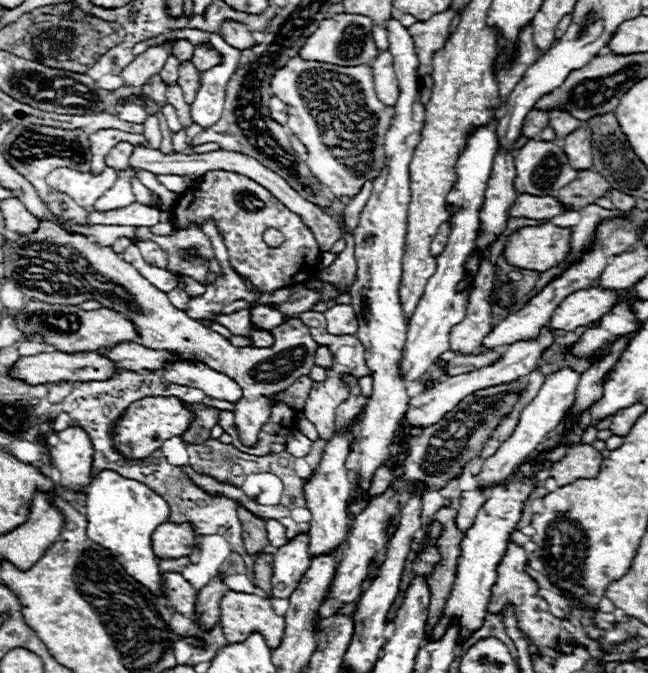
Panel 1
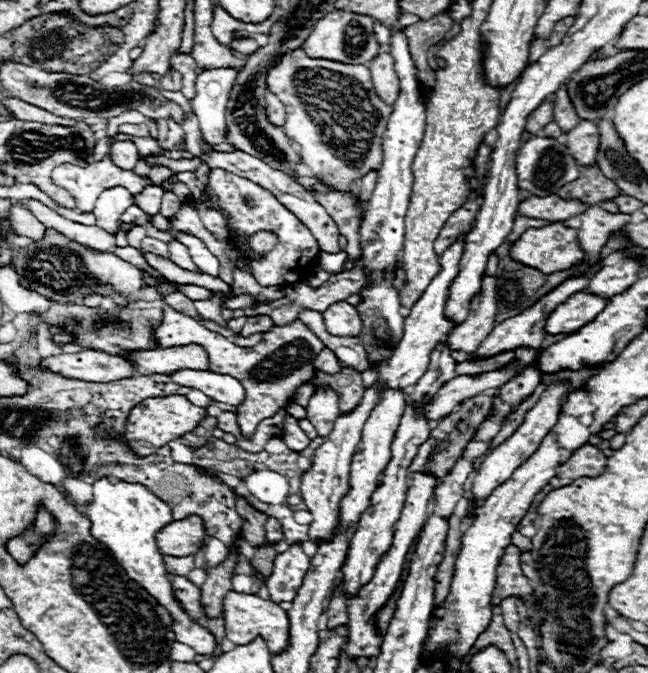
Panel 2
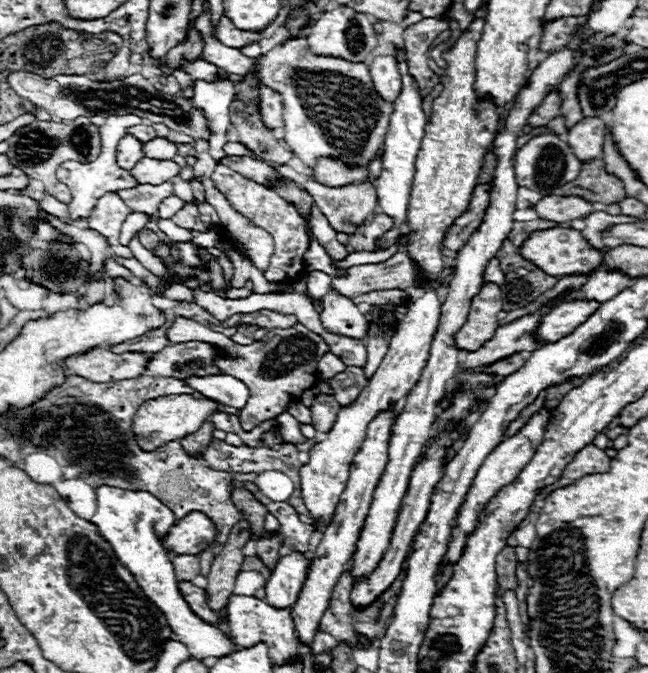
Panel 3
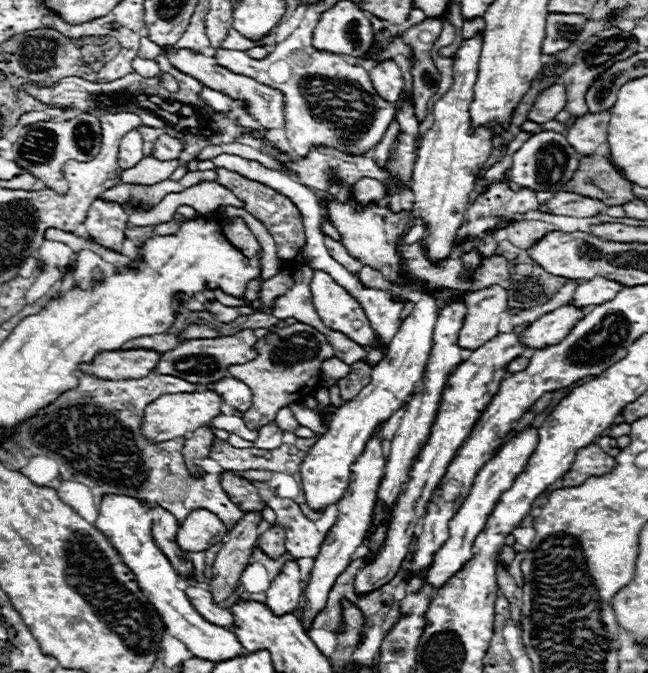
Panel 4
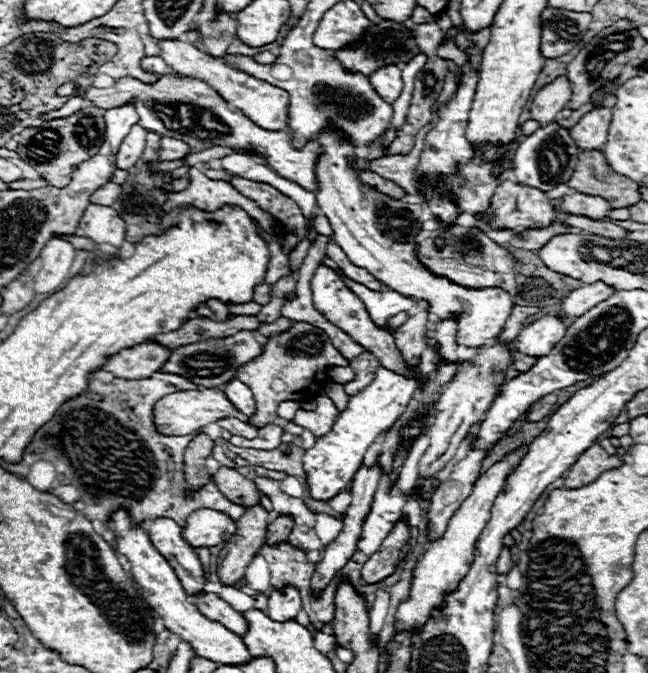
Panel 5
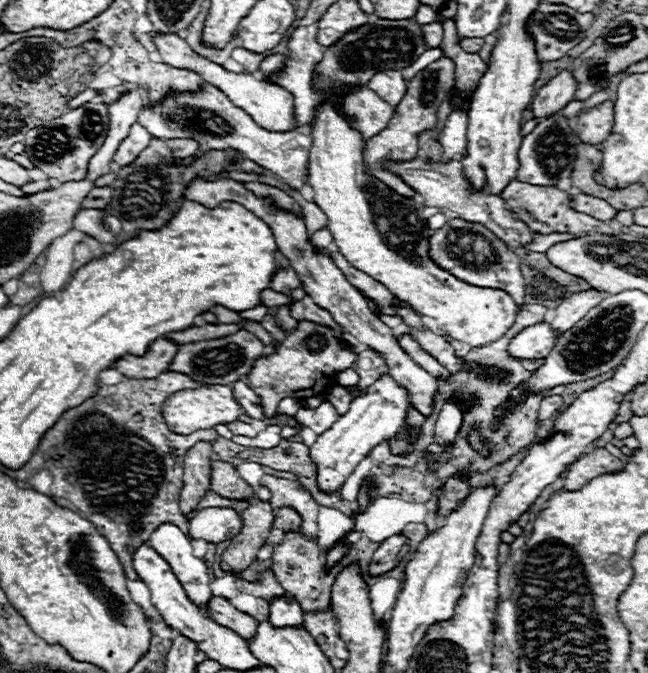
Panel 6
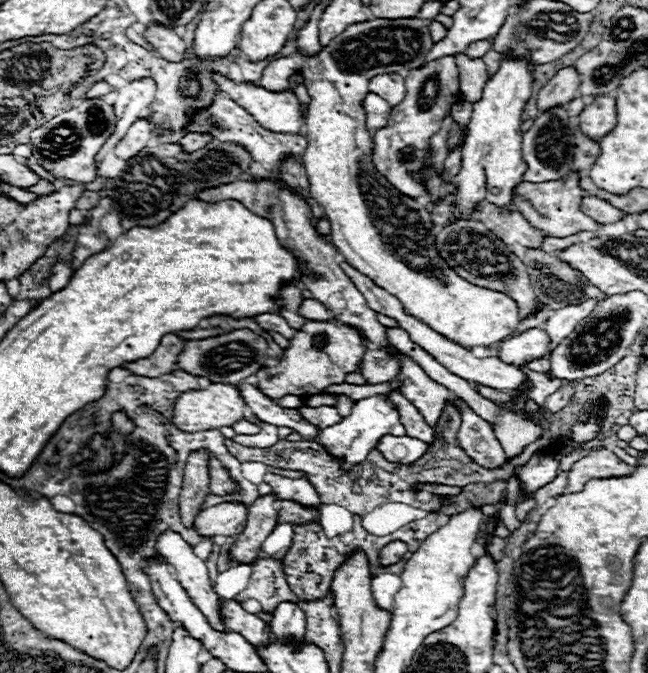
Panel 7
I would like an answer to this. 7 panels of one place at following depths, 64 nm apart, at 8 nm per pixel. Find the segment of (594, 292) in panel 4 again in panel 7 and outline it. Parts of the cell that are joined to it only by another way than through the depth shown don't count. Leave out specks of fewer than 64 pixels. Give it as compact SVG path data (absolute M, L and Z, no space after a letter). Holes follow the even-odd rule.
M586 300L582 304L572 304L572 306L566 306L566 308L560 308L560 310L554 310L554 314L548 318L544 330L550 338L550 344L548 344L548 354L550 356L556 346L568 336L574 332L574 328L578 326L580 320L584 320L596 306L596 300Z

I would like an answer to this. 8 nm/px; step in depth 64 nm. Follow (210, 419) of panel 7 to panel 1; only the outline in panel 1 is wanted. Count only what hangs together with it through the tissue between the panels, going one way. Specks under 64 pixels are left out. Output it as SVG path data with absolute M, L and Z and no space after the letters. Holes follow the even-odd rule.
M176 396L144 398L130 404L126 408L126 414L118 420L114 446L118 446L118 450L126 454L126 458L146 458L154 450L158 450L168 438L180 436L182 432L186 432L192 420L194 420L194 412L186 408L186 404Z

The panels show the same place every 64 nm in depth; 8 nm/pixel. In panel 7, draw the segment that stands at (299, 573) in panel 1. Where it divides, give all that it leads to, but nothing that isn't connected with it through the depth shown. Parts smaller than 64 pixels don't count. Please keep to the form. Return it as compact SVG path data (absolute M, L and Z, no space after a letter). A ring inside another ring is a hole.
M282 602L272 614L270 630L278 642L302 644L306 640L306 616L296 604Z

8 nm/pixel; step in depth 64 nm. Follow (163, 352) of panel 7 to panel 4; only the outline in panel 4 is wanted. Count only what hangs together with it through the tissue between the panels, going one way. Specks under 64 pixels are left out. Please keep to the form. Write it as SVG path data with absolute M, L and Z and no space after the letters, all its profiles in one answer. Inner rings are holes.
M118 350L98 354L94 364L82 364L80 370L94 378L106 380L138 380L148 376L162 354L156 350Z

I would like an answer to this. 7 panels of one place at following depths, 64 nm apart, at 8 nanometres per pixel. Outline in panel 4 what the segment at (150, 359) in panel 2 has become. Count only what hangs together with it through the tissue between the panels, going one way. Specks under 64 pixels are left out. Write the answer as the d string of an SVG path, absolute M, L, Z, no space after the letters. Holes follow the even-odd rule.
M240 330L238 334L234 336L220 336L220 338L202 338L202 340L188 340L184 344L180 344L178 348L170 350L170 352L164 352L158 366L154 368L154 374L172 374L172 376L178 376L178 378L184 378L192 384L214 384L222 378L228 378L230 372L228 372L228 366L232 364L244 364L248 360L252 360L256 356L256 346L258 338L254 336L254 330Z

